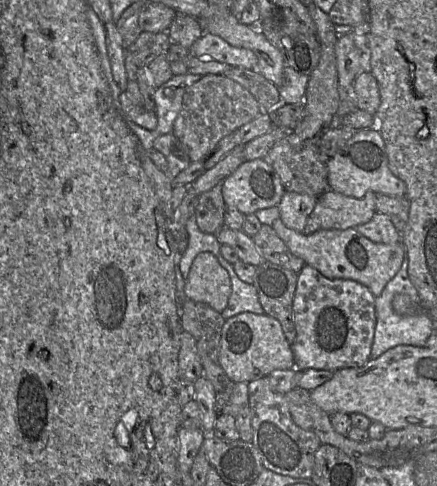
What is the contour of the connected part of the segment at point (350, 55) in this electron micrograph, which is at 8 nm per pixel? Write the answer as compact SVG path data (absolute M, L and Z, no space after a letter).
M346 34L344 36L339 36L335 43L335 56L336 56L336 69L338 74L338 86L340 100L342 97L347 95L347 91L352 90L353 82L356 76L362 71L369 71L369 60L366 64L366 59L362 51L357 48L354 43L352 34Z

